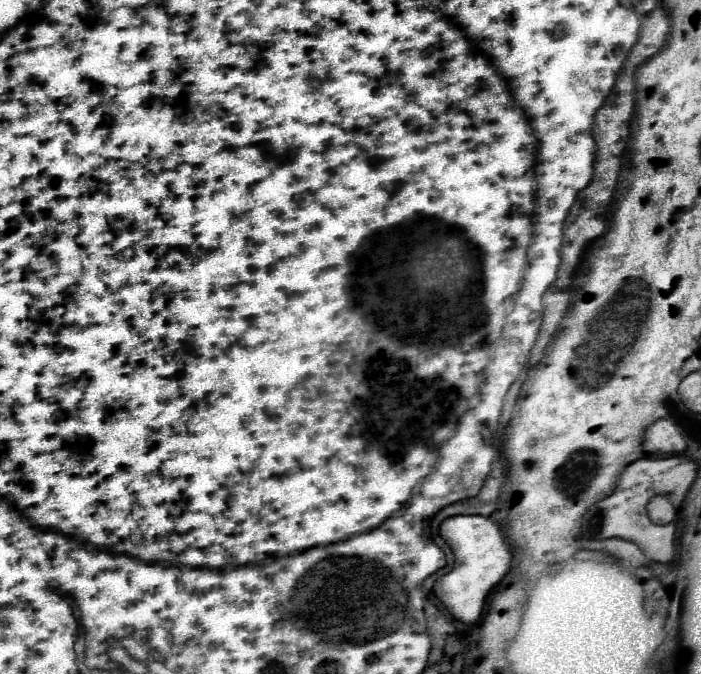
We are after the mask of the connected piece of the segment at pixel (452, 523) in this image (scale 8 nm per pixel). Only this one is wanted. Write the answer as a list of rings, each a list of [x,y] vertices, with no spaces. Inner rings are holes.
[[[482,515],[448,517],[440,525],[440,535],[454,553],[454,569],[434,583],[434,593],[452,613],[452,617],[460,619],[462,623],[474,623],[482,615],[484,599],[490,593],[490,589],[508,573],[512,555],[508,551],[508,545],[504,543],[498,523],[492,521],[490,517]]]

